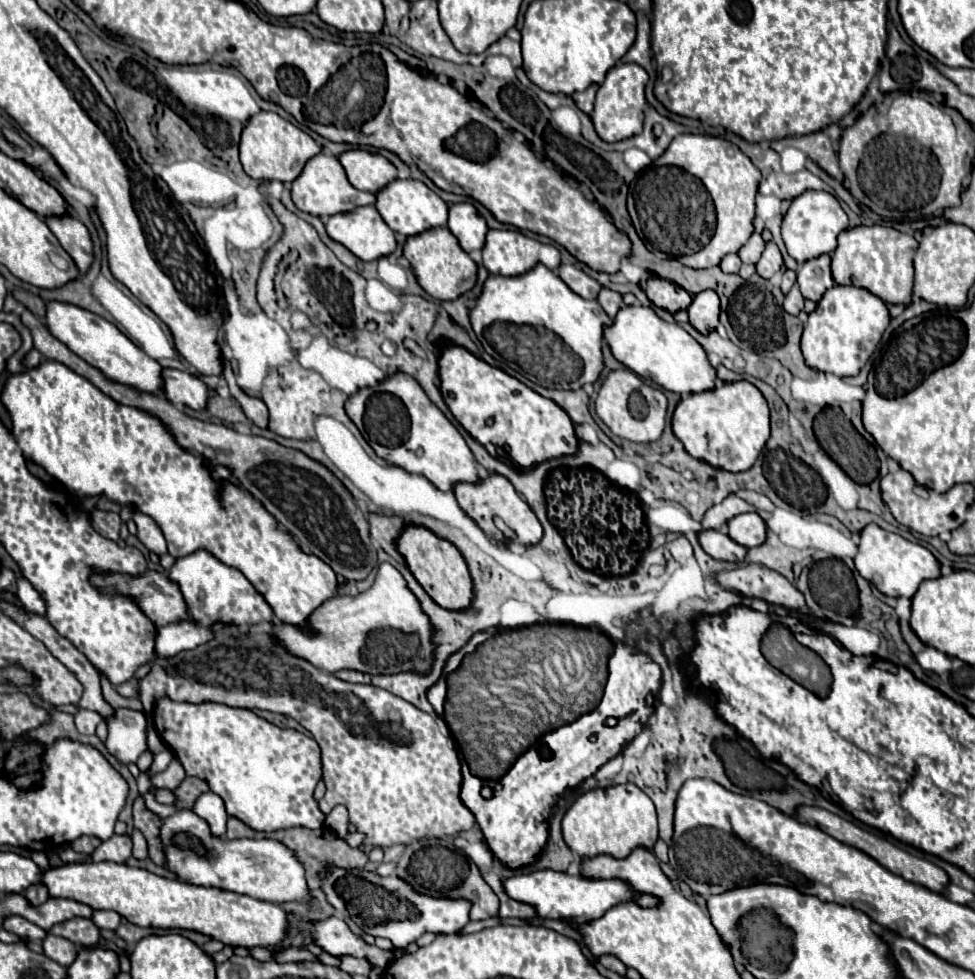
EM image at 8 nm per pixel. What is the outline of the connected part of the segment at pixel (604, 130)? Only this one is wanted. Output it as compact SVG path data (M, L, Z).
M618 63L608 71L604 83L596 93L596 103L594 103L594 127L600 139L614 143L642 133L646 83L648 83L648 73L636 63Z

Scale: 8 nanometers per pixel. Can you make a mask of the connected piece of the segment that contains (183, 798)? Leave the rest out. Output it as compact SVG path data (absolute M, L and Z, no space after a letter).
M186 775L184 781L182 781L172 793L174 793L174 797L176 797L176 803L174 803L176 809L192 809L192 807L194 807L194 801L196 801L202 793L208 793L208 783L206 783L204 779Z

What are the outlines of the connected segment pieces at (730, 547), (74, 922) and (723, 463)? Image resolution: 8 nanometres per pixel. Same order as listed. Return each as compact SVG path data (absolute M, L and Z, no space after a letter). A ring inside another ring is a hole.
M704 529L704 531L698 533L698 537L700 537L702 549L704 549L710 557L714 557L714 559L718 559L718 561L742 563L744 557L746 557L746 553L748 553L746 547L738 545L736 541L732 541L732 539L730 539L726 533L722 533L722 531Z
M70 919L70 921L58 923L50 929L50 933L58 935L58 937L64 937L64 939L72 941L78 947L96 945L102 939L100 929L90 919Z
M744 379L720 383L710 391L684 395L674 409L672 431L692 457L726 471L746 471L754 465L770 437L768 403L764 395Z

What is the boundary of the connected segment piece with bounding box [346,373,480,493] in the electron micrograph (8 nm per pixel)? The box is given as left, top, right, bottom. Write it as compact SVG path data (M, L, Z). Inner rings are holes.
M406 373L392 375L392 377L384 379L382 383L378 383L376 387L368 387L368 389L358 391L356 395L352 395L346 401L346 413L358 425L358 429L362 429L362 435L368 435L366 423L364 423L364 415L366 415L366 405L368 405L370 397L374 393L390 393L390 395L396 395L406 405L406 411L410 415L410 421L406 417L406 425L400 427L400 431L396 435L390 435L390 439L386 441L388 447L384 447L380 443L370 445L376 451L378 457L386 459L390 465L402 467L408 473L426 477L440 491L446 491L446 493L452 491L454 485L464 483L464 481L466 483L478 483L480 477L478 477L478 469L476 469L476 459L474 459L470 447L466 445L464 437L446 419L446 415L442 411L438 411L438 407L434 407L434 403L430 403L428 395L422 391L422 387L418 387L418 381L416 379L410 379L410 375L406 375ZM408 431L410 431L410 437L408 437ZM404 441L406 441L406 445L402 445Z

